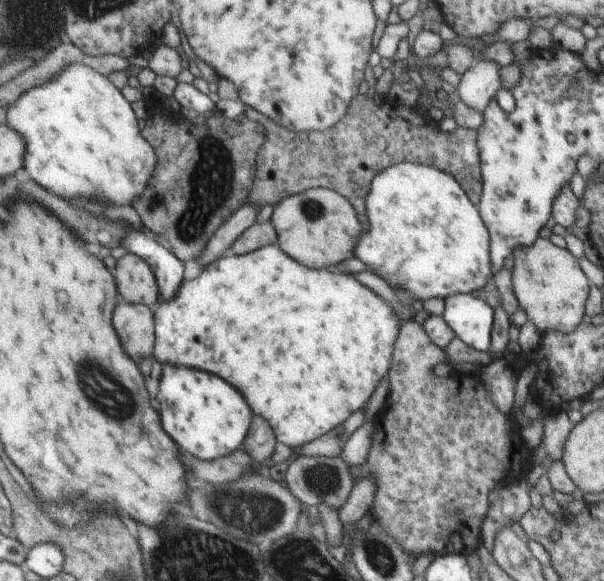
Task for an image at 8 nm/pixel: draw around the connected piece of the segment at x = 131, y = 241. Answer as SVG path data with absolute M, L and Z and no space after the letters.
M130 231L120 246L143 258L156 272L158 304L165 304L175 296L183 280L182 262L160 246L150 231Z

